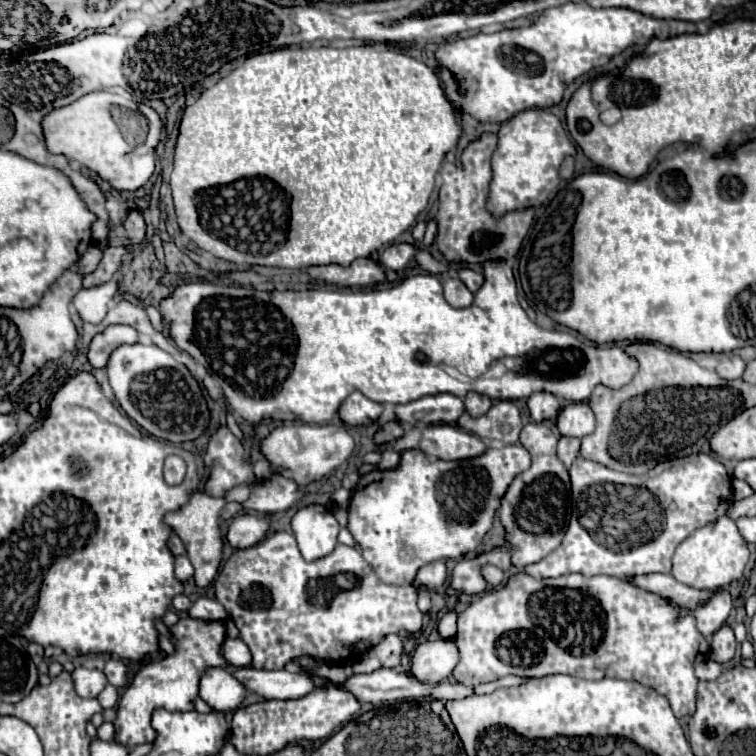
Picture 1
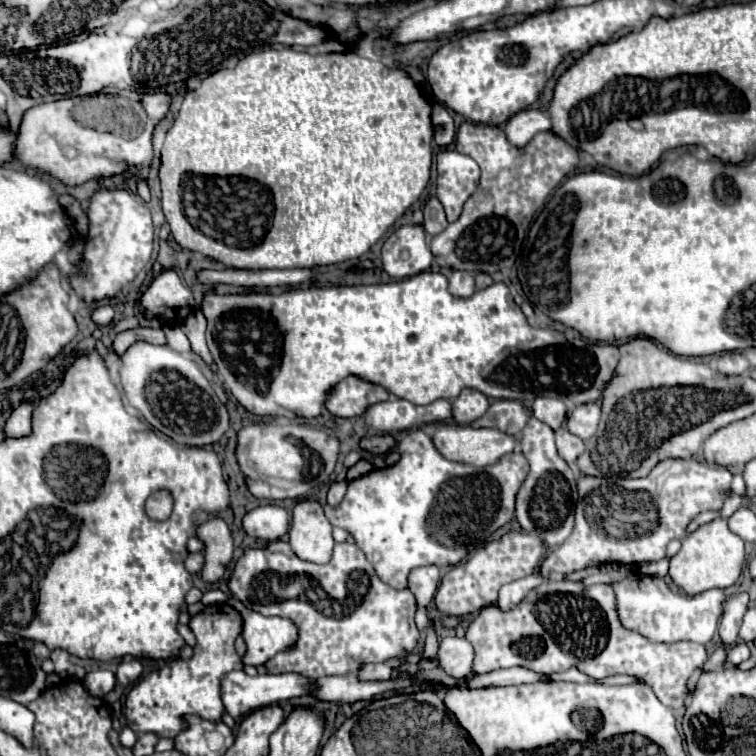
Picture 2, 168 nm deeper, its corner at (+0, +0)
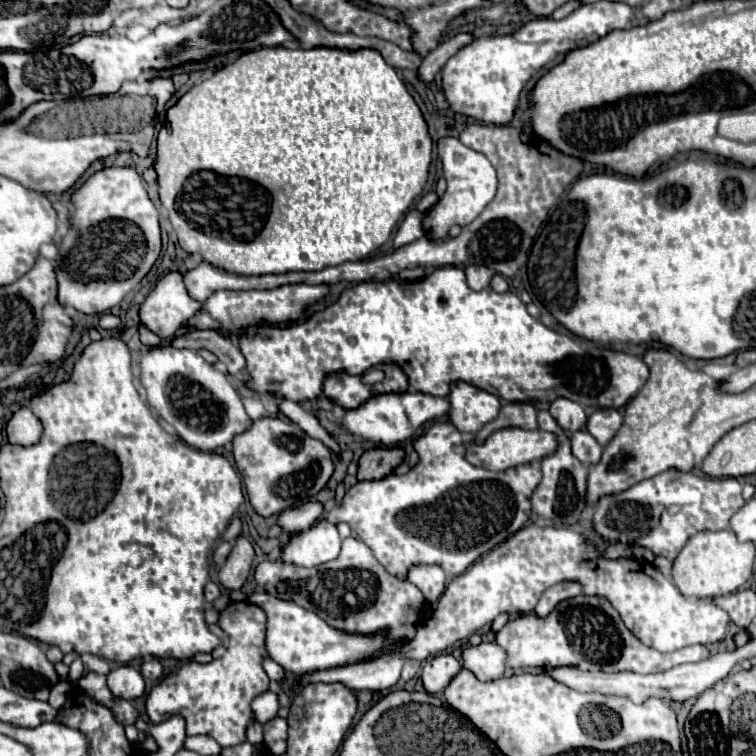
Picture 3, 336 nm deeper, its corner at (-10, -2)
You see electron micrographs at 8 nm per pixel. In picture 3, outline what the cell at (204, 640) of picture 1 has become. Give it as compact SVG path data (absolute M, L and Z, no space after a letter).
M232 601L220 611L218 627L228 639L226 653L208 665L188 661L176 673L164 677L150 689L146 697L146 713L152 723L162 723L172 715L184 715L188 735L210 735L222 747L230 747L246 741L246 727L252 721L250 703L256 695L266 691L270 683L262 669L262 657L266 655L266 615L260 607L248 601Z

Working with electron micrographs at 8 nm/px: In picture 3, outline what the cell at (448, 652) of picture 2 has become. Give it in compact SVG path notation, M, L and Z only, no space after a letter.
M482 641L476 647L470 645L462 649L464 667L472 671L480 681L492 681L502 677L506 671L504 661L506 661L504 649L492 641Z

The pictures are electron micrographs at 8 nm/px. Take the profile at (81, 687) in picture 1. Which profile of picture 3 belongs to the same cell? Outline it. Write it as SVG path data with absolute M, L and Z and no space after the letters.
M120 665L112 669L106 675L106 679L108 679L108 689L112 691L112 695L120 699L136 699L144 693L144 687L146 687L140 671L136 671L130 665Z

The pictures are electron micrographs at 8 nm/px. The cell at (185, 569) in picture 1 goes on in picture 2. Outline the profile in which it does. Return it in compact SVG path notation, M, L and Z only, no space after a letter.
M190 553L190 555L188 555L188 559L186 559L186 569L188 569L190 573L198 573L198 571L202 569L202 565L204 565L204 555L202 555L202 553Z

